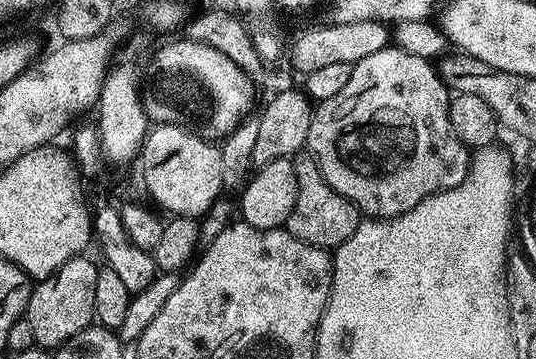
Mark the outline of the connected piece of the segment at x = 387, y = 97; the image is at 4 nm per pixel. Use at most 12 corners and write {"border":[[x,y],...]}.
{"border":[[396,46],[314,107],[308,151],[369,218],[459,186],[451,93]]}

